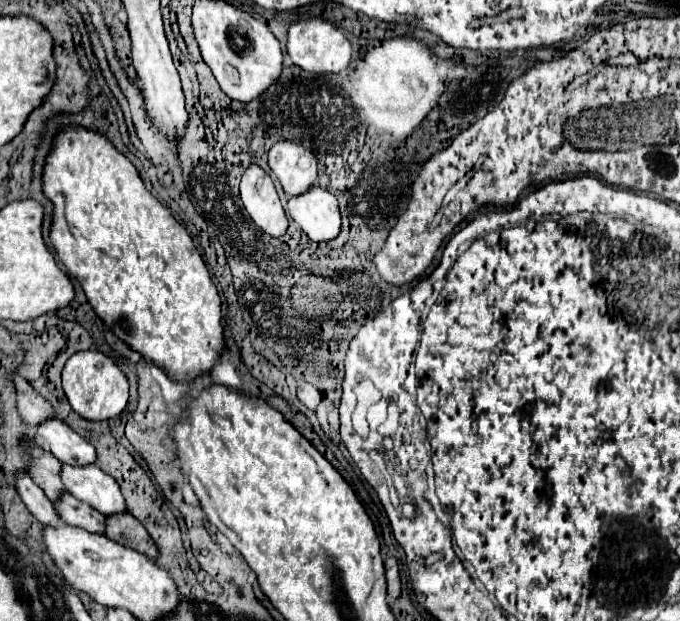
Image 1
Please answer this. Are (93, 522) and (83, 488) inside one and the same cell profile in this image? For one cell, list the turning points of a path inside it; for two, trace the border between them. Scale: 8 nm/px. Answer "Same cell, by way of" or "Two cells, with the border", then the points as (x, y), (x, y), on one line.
Two cells, with the border (65, 491), (68, 491), (74, 498), (90, 504), (92, 508), (98, 510), (105, 517)

